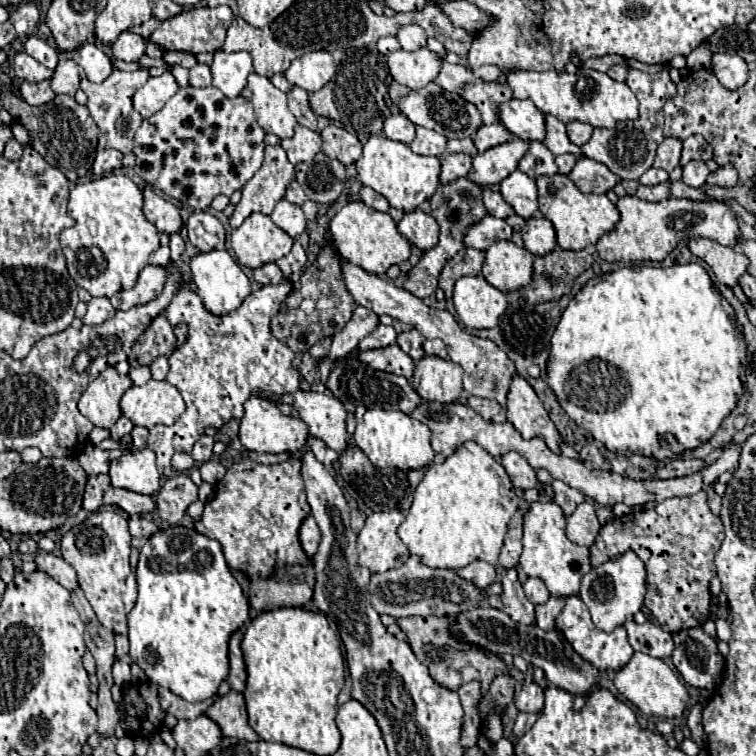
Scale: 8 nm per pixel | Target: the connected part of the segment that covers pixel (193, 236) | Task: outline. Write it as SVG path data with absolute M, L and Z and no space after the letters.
M196 211L186 221L188 239L198 251L212 251L224 247L224 227L208 211Z

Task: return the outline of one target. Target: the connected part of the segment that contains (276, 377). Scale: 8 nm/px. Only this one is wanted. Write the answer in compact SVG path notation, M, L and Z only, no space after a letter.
M292 283L264 285L264 287L256 289L254 293L250 293L236 311L232 311L228 315L220 315L220 317L206 311L204 305L202 305L202 299L196 293L192 293L190 289L186 289L186 287L182 287L178 291L178 295L172 299L172 303L166 309L164 315L170 321L172 327L186 325L188 335L186 335L184 345L178 351L174 351L174 355L168 357L170 371L168 371L166 381L172 383L180 391L180 395L184 397L186 411L172 427L158 425L158 427L150 429L150 445L148 447L156 453L156 463L158 463L158 471L160 471L162 477L172 477L174 475L174 469L172 469L172 463L170 463L174 453L178 453L178 451L190 453L192 451L194 445L188 445L190 443L188 437L200 437L206 427L218 427L220 429L230 419L242 419L244 403L252 397L252 393L256 397L268 399L272 403L278 403L286 393L298 391L300 371L294 369L294 365L292 365L294 351L290 351L290 347L286 347L284 343L278 343L278 339L274 339L274 335L270 333L270 319L282 307L286 295L290 293L290 287L292 287Z

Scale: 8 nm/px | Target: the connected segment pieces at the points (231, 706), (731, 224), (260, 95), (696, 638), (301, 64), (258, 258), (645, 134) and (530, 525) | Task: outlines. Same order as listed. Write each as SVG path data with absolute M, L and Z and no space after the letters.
M230 691L224 697L216 697L214 703L208 707L206 715L218 723L224 737L236 737L244 741L258 741L260 737L248 725L244 697L236 691Z
M626 195L616 207L620 211L620 223L612 233L598 241L598 255L608 263L662 261L680 241L688 241L692 237L708 237L728 247L734 247L740 241L738 217L728 203L718 199L690 201L668 197L664 201L650 203L634 195Z
M250 73L248 89L252 91L252 107L258 119L258 125L266 133L274 133L280 139L288 139L294 135L296 117L290 113L286 105L286 93L276 89L268 77Z
M702 627L682 629L674 633L672 661L684 681L698 689L714 691L724 671L724 657L716 649L716 641Z
M312 51L306 53L290 65L286 71L286 79L296 85L306 89L308 93L320 91L336 73L336 65L332 61L332 55L326 51Z
M254 213L232 231L232 249L240 265L256 269L288 255L294 239L272 223L268 215Z
M628 69L626 85L636 93L636 97L640 101L640 119L626 121L624 125L618 123L614 129L596 129L592 139L582 145L582 153L590 159L598 159L600 163L606 163L606 167L610 167L610 171L614 171L618 177L638 181L652 167L652 161L656 157L656 147L664 139L662 107L664 107L666 99L676 95L676 83L672 83L666 69L660 73L654 73L654 75L638 71L638 69Z
M530 503L524 523L524 551L520 555L520 569L528 577L544 581L546 589L554 597L578 595L580 579L590 571L590 553L586 547L578 547L564 533L564 513L556 503Z

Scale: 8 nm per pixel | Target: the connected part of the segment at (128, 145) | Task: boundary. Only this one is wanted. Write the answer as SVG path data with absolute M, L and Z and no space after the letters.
M114 69L112 75L108 79L104 79L100 85L90 83L88 79L82 79L82 91L88 95L88 111L90 117L96 121L98 129L100 129L100 147L112 147L118 149L122 153L130 153L132 151L132 141L134 141L134 133L142 123L140 113L132 107L132 95L146 83L148 73L144 71L144 75L140 71L118 71Z

